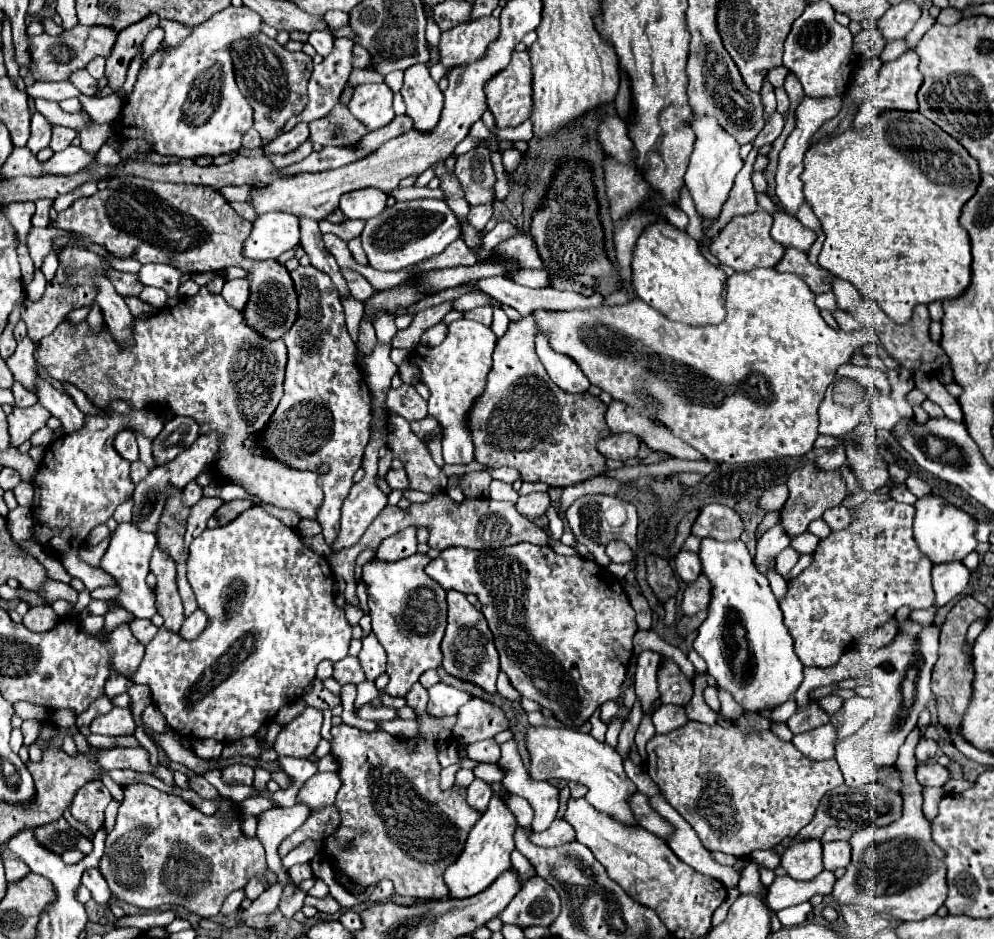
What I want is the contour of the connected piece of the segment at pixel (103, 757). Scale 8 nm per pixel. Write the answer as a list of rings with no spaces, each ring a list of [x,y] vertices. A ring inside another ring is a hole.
[[[83,734],[73,736],[77,750],[91,756],[103,770],[113,768],[131,768],[135,772],[153,774],[169,786],[175,786],[173,774],[164,766],[152,767],[149,764],[149,754],[143,748],[95,748],[91,746]]]

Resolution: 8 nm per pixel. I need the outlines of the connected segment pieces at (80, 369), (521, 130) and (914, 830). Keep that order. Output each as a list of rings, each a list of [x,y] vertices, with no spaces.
[[[205,286],[199,290],[199,294],[191,298],[181,298],[177,308],[161,308],[159,314],[149,320],[135,320],[135,342],[137,344],[133,348],[121,350],[109,338],[107,330],[105,334],[93,334],[85,322],[75,326],[69,322],[61,322],[49,336],[45,336],[37,344],[35,366],[37,370],[45,370],[59,382],[65,380],[81,388],[97,408],[105,408],[111,400],[121,398],[135,402],[137,408],[161,404],[171,408],[177,416],[193,416],[201,426],[201,434],[207,434],[211,430],[225,434],[225,442],[221,444],[221,450],[213,460],[211,472],[225,478],[227,482],[241,484],[261,502],[291,510],[307,520],[317,518],[317,510],[323,504],[323,490],[317,484],[315,472],[293,470],[283,462],[277,462],[271,454],[259,450],[251,456],[251,452],[243,448],[245,436],[257,434],[267,426],[273,410],[277,408],[277,402],[283,396],[287,366],[287,346],[283,342],[269,342],[267,338],[253,334],[253,330],[245,326],[243,314],[235,308],[229,308],[223,296],[211,294]]]
[[[525,120],[523,124],[515,126],[515,128],[505,128],[505,130],[497,130],[497,138],[499,140],[525,140],[529,142],[533,138],[533,130],[531,130],[531,120]]]
[[[915,728],[907,736],[897,758],[897,768],[901,770],[901,778],[905,784],[903,816],[885,828],[865,826],[853,832],[851,846],[867,846],[867,852],[853,852],[847,874],[835,882],[831,894],[839,906],[861,904],[861,906],[871,906],[877,912],[891,918],[921,920],[933,916],[947,898],[943,854],[941,850],[937,850],[937,846],[931,840],[931,822],[927,822],[921,812],[921,802],[923,802],[921,786],[915,780],[917,760],[913,750],[919,738],[921,738],[921,730]]]

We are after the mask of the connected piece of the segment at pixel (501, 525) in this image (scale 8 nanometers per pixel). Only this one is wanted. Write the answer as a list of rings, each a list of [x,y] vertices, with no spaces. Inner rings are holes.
[[[437,492],[431,496],[431,500],[427,500],[423,504],[411,504],[409,510],[401,510],[399,506],[387,506],[375,518],[375,522],[367,528],[367,532],[361,536],[361,540],[355,546],[343,548],[329,556],[329,564],[333,566],[335,576],[345,580],[345,600],[359,606],[359,600],[355,596],[357,556],[363,550],[375,552],[387,536],[397,534],[399,530],[409,528],[409,526],[427,528],[429,530],[427,544],[429,544],[429,548],[437,548],[437,550],[445,550],[449,546],[463,546],[463,548],[473,548],[473,550],[495,550],[495,548],[505,548],[505,546],[513,546],[513,544],[521,544],[521,542],[531,542],[537,546],[547,544],[545,530],[539,528],[533,520],[519,514],[515,504],[503,504],[503,502],[497,502],[491,498],[465,498],[463,502],[453,502],[447,496],[447,492]]]

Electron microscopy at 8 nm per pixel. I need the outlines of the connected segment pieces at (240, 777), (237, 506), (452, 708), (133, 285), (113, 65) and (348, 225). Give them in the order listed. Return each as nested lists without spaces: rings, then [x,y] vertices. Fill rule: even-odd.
[[[231,764],[221,774],[225,784],[253,784],[253,768],[245,764]]]
[[[233,500],[233,502],[225,502],[207,522],[209,528],[217,528],[217,526],[225,526],[229,520],[237,518],[237,514],[241,514],[243,510],[251,508],[253,502],[251,500]]]
[[[439,682],[429,688],[429,714],[437,716],[437,718],[455,716],[459,712],[459,708],[465,702],[469,702],[471,698],[473,698],[473,694]]]
[[[113,270],[113,274],[109,274],[117,294],[121,294],[123,298],[125,296],[139,296],[141,290],[145,288],[141,282],[139,282],[139,276],[137,274],[121,274],[117,270]]]
[[[149,14],[143,20],[135,22],[133,26],[127,26],[125,30],[119,32],[117,42],[107,58],[107,66],[105,66],[105,78],[107,78],[107,86],[113,88],[113,92],[117,92],[123,84],[125,84],[125,72],[127,66],[131,62],[131,58],[137,54],[137,46],[145,40],[145,36],[159,26],[161,18],[157,14]]]
[[[321,220],[319,222],[319,228],[323,234],[333,233],[345,240],[345,242],[349,242],[351,238],[360,235],[365,224],[365,220],[347,220],[347,222],[344,222],[343,224],[333,224],[327,222],[327,220]]]

